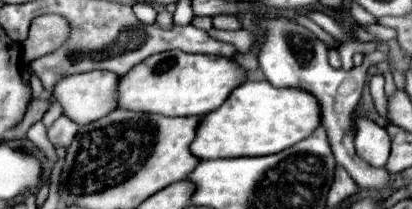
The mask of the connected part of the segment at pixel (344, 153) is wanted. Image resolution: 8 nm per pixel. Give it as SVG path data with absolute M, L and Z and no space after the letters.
M284 16L260 20L262 30L262 46L258 50L258 62L266 76L266 80L274 86L284 88L304 88L314 94L322 108L322 126L328 128L328 140L336 162L352 176L352 180L364 190L390 190L390 174L386 168L372 168L358 160L354 152L354 134L352 134L352 110L356 108L370 67L384 61L386 56L380 51L365 55L358 68L352 70L334 70L328 64L328 48L304 26L286 20Z

